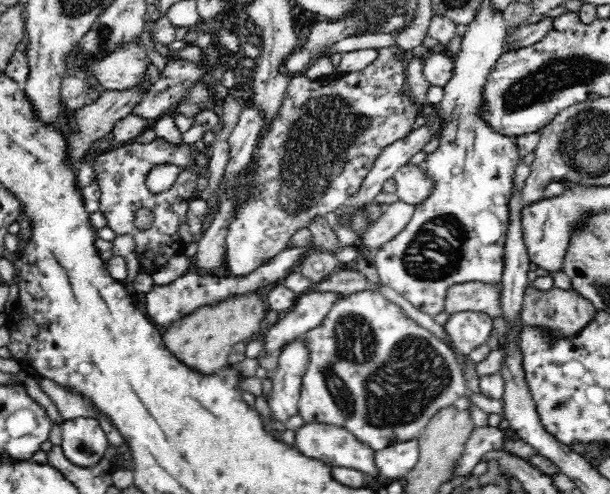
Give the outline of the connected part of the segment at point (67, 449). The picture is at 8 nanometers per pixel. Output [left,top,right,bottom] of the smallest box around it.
[62,418,109,467]

